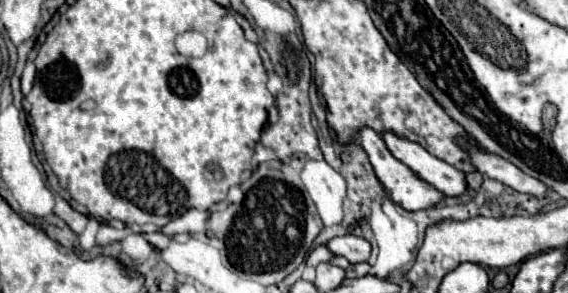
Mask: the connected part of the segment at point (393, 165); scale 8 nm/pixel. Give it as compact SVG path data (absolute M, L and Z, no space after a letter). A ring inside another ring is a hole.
M369 127L361 129L359 133L359 141L361 141L361 147L365 149L365 153L369 155L369 161L373 165L373 171L379 179L379 183L389 191L389 197L393 199L393 203L401 205L405 211L421 211L421 209L429 209L429 207L435 207L437 203L441 203L443 195L433 187L429 185L427 181L423 181L421 177L417 177L407 165L403 165L401 161L397 161L391 151L387 149L385 141L381 135L377 135L375 131L371 131Z

